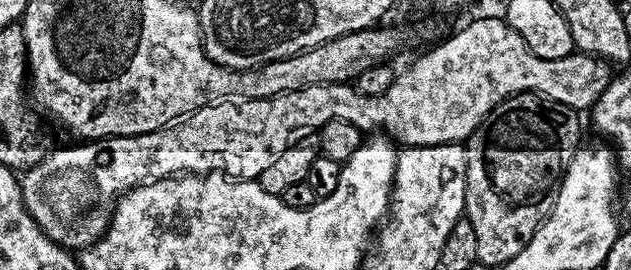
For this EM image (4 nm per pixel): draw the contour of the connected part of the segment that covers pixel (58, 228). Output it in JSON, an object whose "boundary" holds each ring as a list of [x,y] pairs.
{"boundary":[[[486,16],[483,20],[474,20],[467,28],[459,30],[455,36],[447,38],[443,44],[435,43],[427,56],[422,56],[415,62],[411,68],[406,68],[403,72],[399,71],[395,75],[392,86],[388,86],[388,90],[384,90],[384,94],[379,96],[365,96],[360,94],[357,87],[353,83],[345,84],[321,84],[320,86],[308,86],[304,90],[296,90],[288,94],[280,94],[273,96],[267,100],[220,100],[216,104],[209,104],[203,108],[199,108],[197,112],[191,112],[181,122],[175,123],[173,126],[161,128],[159,132],[149,132],[148,134],[140,134],[139,136],[107,136],[103,139],[93,142],[78,142],[75,143],[75,148],[60,148],[56,152],[50,151],[43,155],[42,161],[39,164],[29,165],[25,169],[26,177],[21,177],[22,185],[22,201],[26,204],[28,214],[40,226],[40,230],[47,238],[58,244],[61,248],[67,250],[85,250],[90,245],[95,244],[97,240],[106,233],[106,229],[110,227],[110,218],[114,214],[115,204],[118,197],[130,191],[132,188],[137,188],[139,184],[153,182],[155,180],[164,180],[173,177],[175,174],[209,174],[211,172],[220,172],[231,178],[240,180],[257,180],[260,173],[264,171],[273,162],[275,158],[280,158],[280,154],[284,154],[284,150],[293,144],[299,137],[308,136],[317,133],[330,120],[339,120],[340,122],[352,122],[352,126],[362,129],[363,133],[370,134],[377,130],[379,133],[385,134],[391,140],[402,146],[413,146],[415,148],[423,148],[424,146],[436,146],[437,144],[456,144],[465,142],[470,139],[470,135],[478,129],[482,119],[495,108],[501,100],[507,100],[510,96],[515,96],[521,92],[536,92],[540,96],[546,96],[550,100],[560,102],[564,106],[575,110],[582,110],[586,104],[586,92],[597,94],[605,90],[607,84],[612,79],[612,72],[603,61],[597,56],[587,56],[585,52],[575,51],[564,58],[540,58],[533,50],[526,45],[524,38],[520,38],[520,34],[516,34],[516,30],[512,30],[505,19],[494,16]]]}

